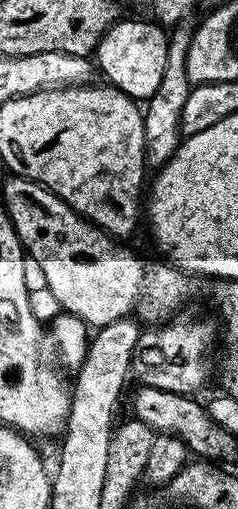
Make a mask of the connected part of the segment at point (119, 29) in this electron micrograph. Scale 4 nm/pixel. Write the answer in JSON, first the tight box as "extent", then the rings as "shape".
{"extent":[95,19,169,101],"shape":[[[124,19],[114,23],[97,42],[95,63],[97,59],[102,73],[109,78],[106,80],[119,88],[124,95],[134,101],[148,101],[155,93],[155,89],[159,89],[163,68],[167,65],[169,35],[166,28],[156,22],[153,24],[145,19]]]}

